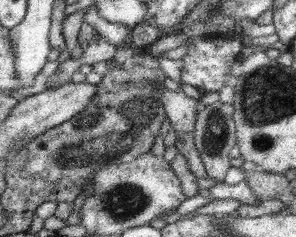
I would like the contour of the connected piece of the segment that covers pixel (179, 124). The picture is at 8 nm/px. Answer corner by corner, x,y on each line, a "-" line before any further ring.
166,86
163,88
161,102
168,121
171,123
171,128
176,133
176,149
178,149
178,153
182,153
186,157
190,171
195,176
207,177
205,163
201,160
200,152
196,149
193,140
193,131
198,115
198,100
186,96
183,91
172,92

